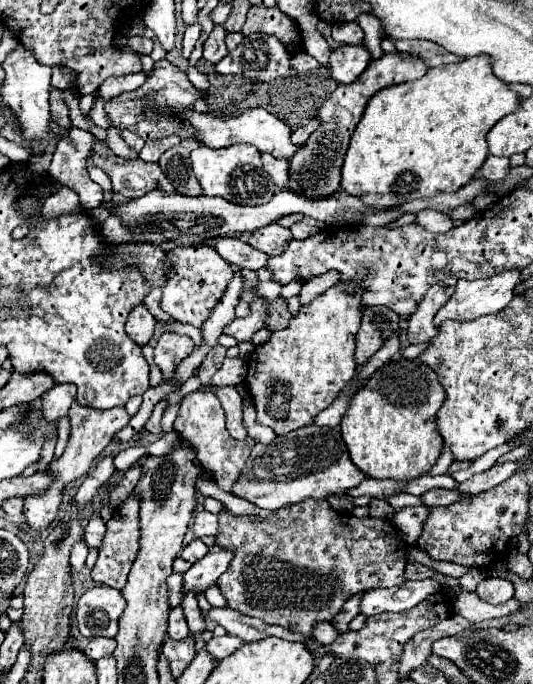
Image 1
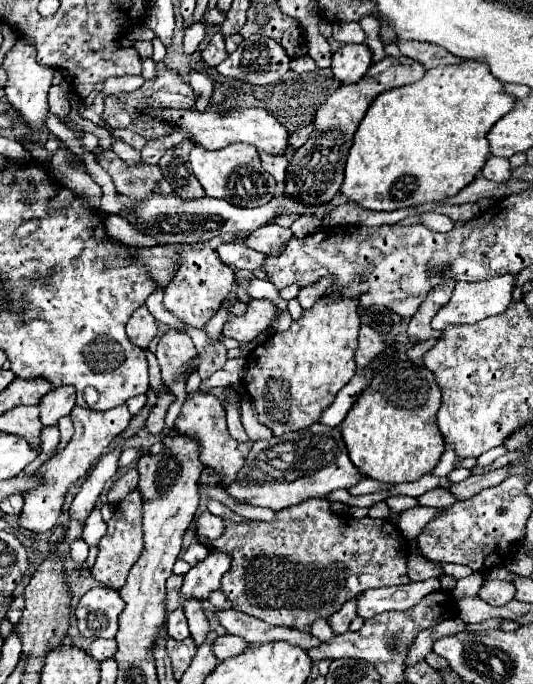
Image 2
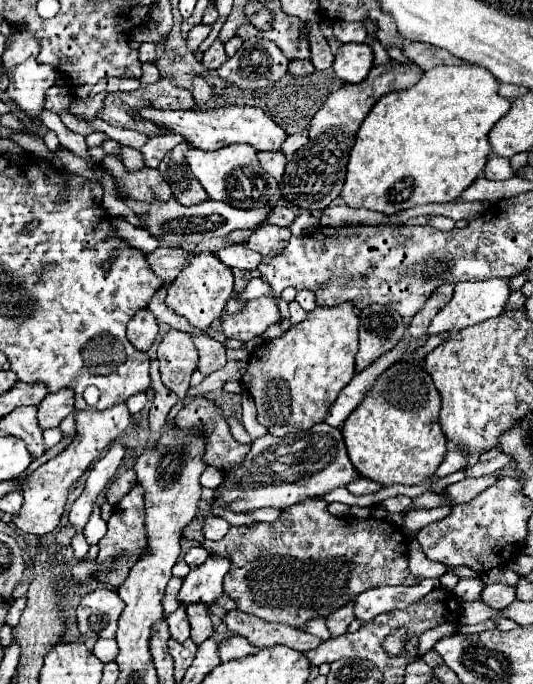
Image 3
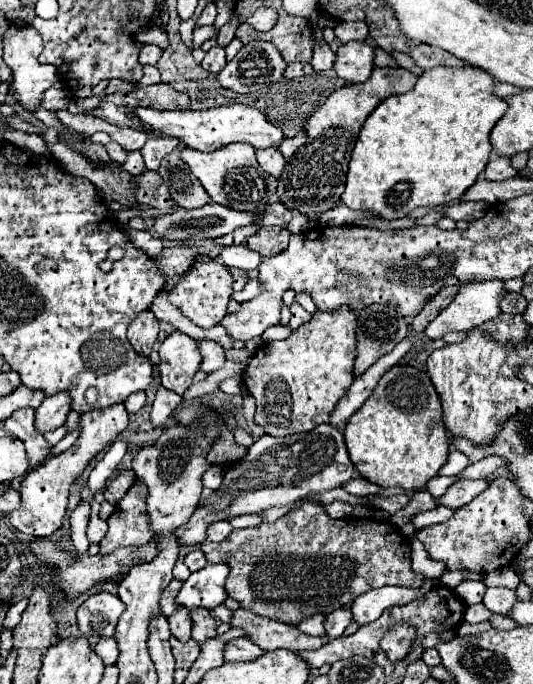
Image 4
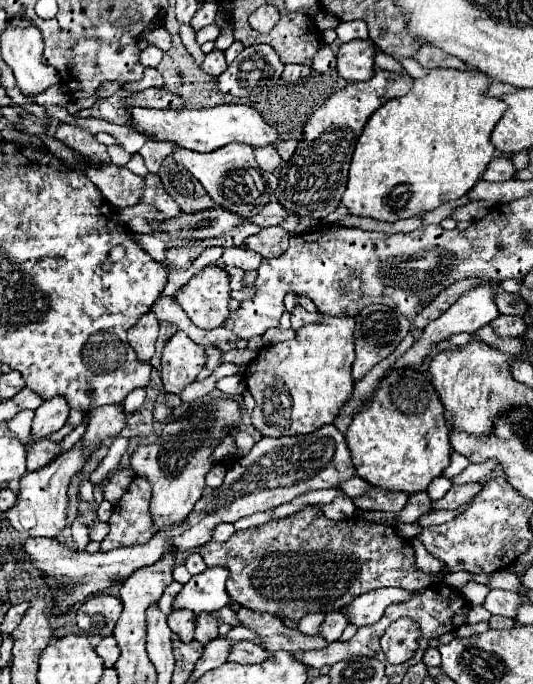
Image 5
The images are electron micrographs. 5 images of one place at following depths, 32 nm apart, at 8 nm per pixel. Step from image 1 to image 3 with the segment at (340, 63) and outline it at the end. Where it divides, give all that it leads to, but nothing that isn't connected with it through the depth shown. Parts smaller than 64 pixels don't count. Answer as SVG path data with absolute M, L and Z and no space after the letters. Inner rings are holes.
M342 44L336 52L336 60L334 60L334 72L340 80L356 84L362 82L368 72L372 70L372 48L368 44Z

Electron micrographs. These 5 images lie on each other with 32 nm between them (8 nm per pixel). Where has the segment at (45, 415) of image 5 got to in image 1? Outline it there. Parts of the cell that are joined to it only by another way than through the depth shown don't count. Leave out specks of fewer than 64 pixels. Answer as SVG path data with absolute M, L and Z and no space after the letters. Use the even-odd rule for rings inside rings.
M56 384L42 396L42 416L44 420L58 420L68 414L68 408L76 400L76 386L72 384Z

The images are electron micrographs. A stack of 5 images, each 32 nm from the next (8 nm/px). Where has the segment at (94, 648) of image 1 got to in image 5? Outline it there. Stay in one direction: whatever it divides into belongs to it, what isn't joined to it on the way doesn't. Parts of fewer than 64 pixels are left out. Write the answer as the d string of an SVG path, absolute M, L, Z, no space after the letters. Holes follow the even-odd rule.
M108 636L104 638L98 646L96 646L96 654L104 660L104 668L112 668L120 656L120 650L118 650L118 644L116 644L116 638L114 636Z

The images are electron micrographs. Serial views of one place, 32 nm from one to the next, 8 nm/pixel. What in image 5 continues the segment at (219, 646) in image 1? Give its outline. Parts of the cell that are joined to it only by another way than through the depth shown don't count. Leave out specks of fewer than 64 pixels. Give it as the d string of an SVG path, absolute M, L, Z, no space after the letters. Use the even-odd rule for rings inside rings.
M240 640L234 644L232 648L232 654L228 660L232 662L238 662L238 664L262 664L266 658L268 658L268 650L252 644L252 642L246 642L246 640Z

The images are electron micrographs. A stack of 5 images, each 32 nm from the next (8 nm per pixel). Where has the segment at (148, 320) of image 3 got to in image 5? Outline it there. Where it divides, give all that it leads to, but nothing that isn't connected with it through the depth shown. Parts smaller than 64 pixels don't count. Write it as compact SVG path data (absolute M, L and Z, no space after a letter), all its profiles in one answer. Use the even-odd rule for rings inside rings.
M154 312L144 314L136 322L136 326L128 330L128 342L134 348L140 362L150 362L150 358L154 356L156 338L158 338L158 320Z

